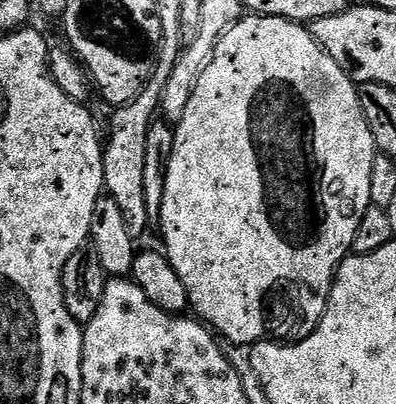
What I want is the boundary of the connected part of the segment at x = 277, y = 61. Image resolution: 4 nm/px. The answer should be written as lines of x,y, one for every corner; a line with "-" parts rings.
244,16
227,29
225,36
221,36
211,63
205,72
201,72
197,88
193,88
189,108
185,108
185,116
174,127
174,131
175,143
165,176
165,194
157,226
159,230
163,229
162,249
173,264
173,272
177,272
177,276
181,276
181,284
185,284
190,309
195,309
194,313
224,343
232,347
250,348
268,336
287,344
308,338
327,313
335,272
344,258
352,253
353,236
357,236
361,216
365,216
372,205
369,183
373,176
377,147
361,108
356,83
319,47
319,41
311,35
306,25
284,18

